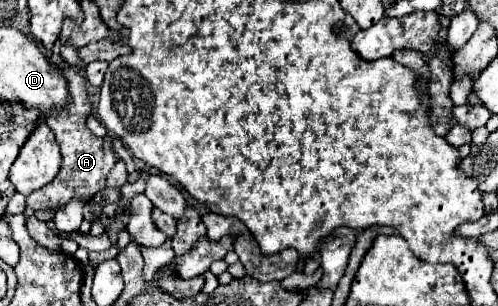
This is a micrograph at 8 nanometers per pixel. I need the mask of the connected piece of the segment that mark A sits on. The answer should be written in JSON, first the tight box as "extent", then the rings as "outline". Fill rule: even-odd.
{"extent":[26,67,118,211],"outline":[[[72,67],[64,69],[62,73],[70,83],[70,109],[68,109],[68,113],[58,113],[54,117],[48,117],[46,123],[56,135],[64,161],[62,161],[58,175],[46,187],[42,187],[26,197],[26,205],[32,207],[34,211],[48,211],[48,209],[60,211],[74,199],[88,203],[94,197],[94,193],[98,193],[106,185],[106,175],[118,161],[114,151],[110,147],[106,147],[108,141],[92,135],[92,131],[86,127],[86,117],[92,111],[90,101],[88,101],[88,91],[86,91],[86,79]]]}

